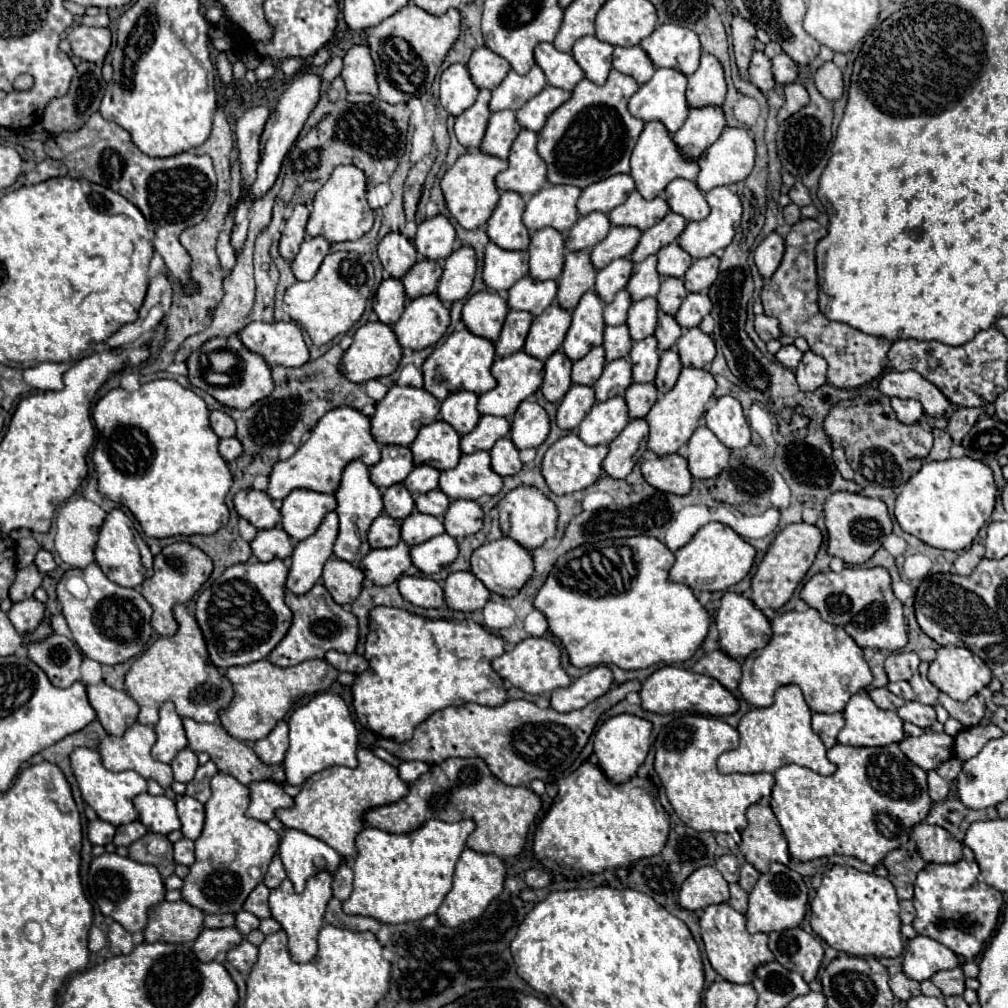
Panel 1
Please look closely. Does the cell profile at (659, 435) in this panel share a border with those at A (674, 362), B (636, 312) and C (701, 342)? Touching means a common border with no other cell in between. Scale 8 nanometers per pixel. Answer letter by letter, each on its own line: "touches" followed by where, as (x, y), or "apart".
A: touches (674, 383)
B: apart
C: touches (695, 367)

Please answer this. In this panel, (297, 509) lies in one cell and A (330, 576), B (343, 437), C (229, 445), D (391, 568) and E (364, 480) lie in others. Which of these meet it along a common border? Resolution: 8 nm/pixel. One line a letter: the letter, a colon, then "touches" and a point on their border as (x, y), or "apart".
A: apart
B: touches (306, 488)
C: apart
D: apart
E: touches (336, 500)

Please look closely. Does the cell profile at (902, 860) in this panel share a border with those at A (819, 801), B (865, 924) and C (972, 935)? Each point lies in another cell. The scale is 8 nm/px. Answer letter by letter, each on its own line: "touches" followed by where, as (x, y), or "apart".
A: touches (890, 851)
B: touches (894, 888)
C: touches (914, 880)

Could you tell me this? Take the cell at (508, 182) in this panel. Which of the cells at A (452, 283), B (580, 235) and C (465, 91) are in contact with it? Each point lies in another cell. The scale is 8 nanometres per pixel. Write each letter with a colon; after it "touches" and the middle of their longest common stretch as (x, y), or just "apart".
A: apart
B: apart
C: apart

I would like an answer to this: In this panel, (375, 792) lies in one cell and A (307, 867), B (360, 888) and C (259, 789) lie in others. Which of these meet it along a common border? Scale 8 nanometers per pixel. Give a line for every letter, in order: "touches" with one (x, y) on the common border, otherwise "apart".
A: touches (318, 838)
B: touches (355, 844)
C: touches (285, 808)

